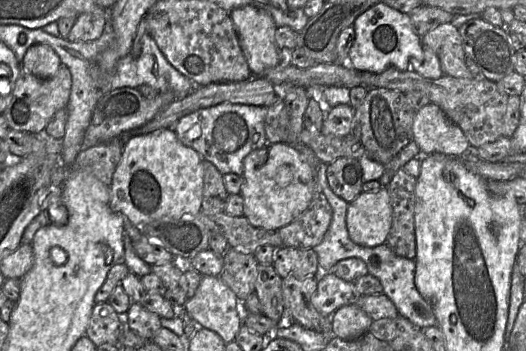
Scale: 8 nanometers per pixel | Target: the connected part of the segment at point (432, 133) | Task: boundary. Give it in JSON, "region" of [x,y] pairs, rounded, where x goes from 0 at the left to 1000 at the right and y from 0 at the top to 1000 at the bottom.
{"region":[[[821,291],[791,319],[783,370],[785,402],[804,442],[878,444],[897,427],[880,373]]]}

